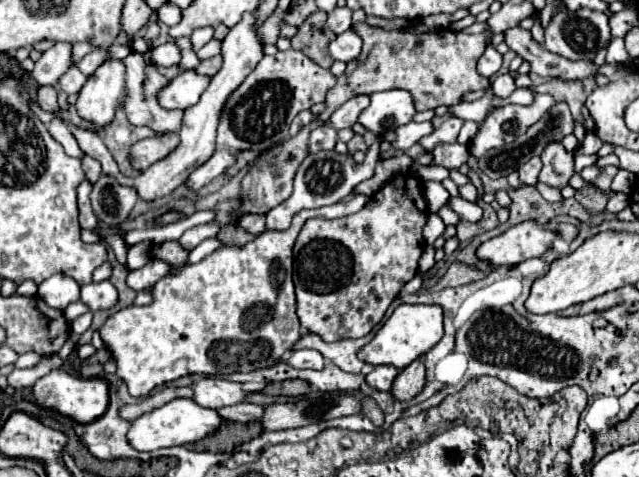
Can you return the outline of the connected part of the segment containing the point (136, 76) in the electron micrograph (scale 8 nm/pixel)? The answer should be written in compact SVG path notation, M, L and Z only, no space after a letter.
M135 51L129 57L125 57L123 63L127 67L127 99L125 99L125 111L127 111L129 121L133 125L147 125L147 127L151 127L157 133L169 133L169 131L177 133L181 129L181 125L183 125L183 111L167 111L155 99L157 89L167 83L167 77L159 75L153 65L145 65L143 63L143 55L139 55Z

